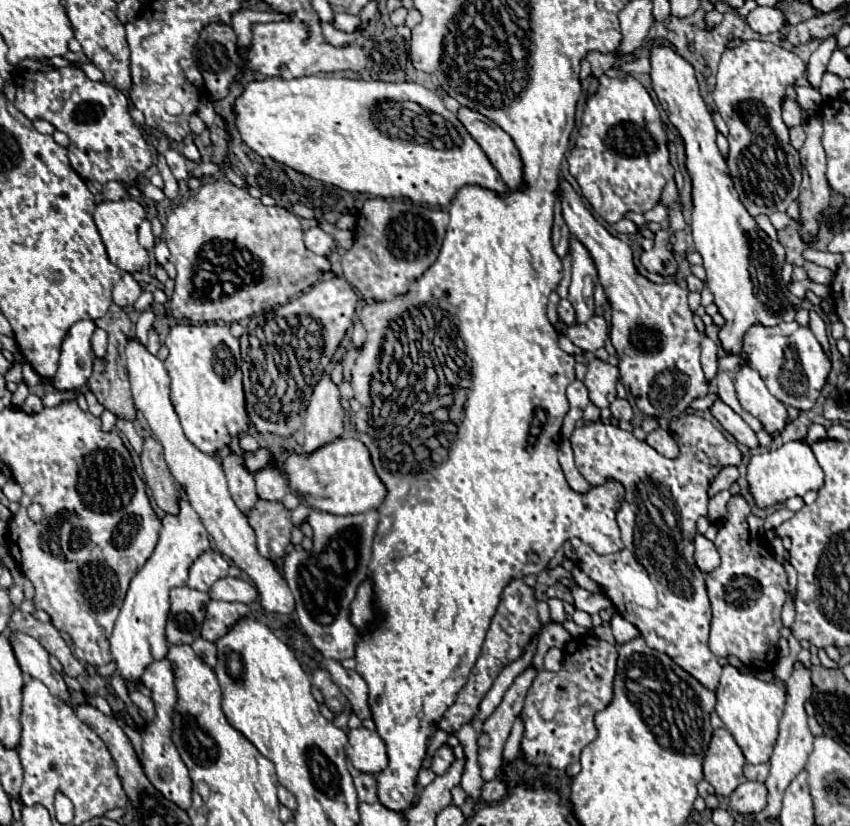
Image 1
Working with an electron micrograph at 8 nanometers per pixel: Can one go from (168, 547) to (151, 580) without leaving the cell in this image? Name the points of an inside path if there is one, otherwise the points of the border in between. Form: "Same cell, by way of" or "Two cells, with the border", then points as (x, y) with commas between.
Same cell, by way of (160, 563)

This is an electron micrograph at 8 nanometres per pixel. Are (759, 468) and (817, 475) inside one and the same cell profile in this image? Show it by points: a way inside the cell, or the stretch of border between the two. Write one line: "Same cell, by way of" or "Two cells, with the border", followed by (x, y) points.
Same cell, by way of (764, 477)

